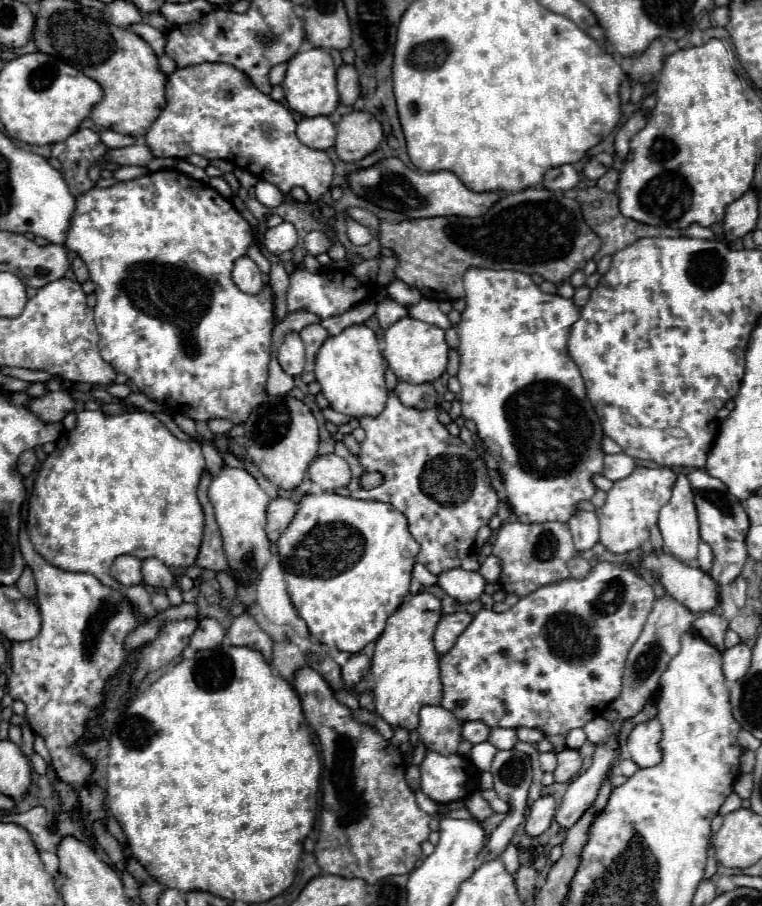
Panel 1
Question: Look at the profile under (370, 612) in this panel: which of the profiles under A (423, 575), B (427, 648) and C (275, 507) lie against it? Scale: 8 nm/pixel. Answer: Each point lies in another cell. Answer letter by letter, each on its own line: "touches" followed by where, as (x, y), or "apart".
A: touches (411, 572)
B: touches (392, 614)
C: touches (288, 524)

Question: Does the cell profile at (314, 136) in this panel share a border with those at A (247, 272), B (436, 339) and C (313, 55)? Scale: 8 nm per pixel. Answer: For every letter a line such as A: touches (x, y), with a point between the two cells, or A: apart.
A: apart
B: apart
C: touches (314, 116)

